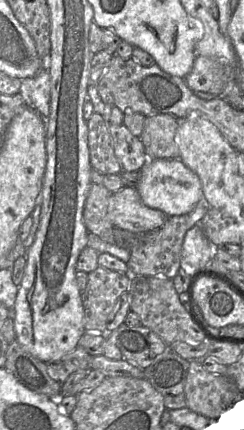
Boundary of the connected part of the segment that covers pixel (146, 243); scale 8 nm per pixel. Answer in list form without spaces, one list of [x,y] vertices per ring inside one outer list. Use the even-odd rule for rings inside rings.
[[[203,200],[189,213],[168,217],[165,224],[157,230],[134,233],[113,227],[107,230],[101,239],[130,251],[127,265],[133,278],[166,277],[173,280],[181,271],[181,252],[185,234],[193,226],[201,226],[202,219],[209,208],[206,201]]]

